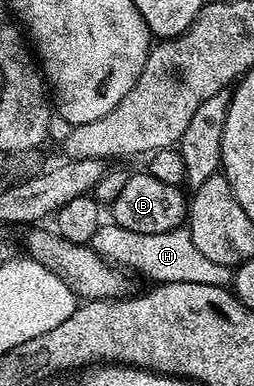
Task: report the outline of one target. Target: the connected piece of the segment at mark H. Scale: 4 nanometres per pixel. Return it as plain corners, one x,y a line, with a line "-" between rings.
113,222
101,223
88,243
93,251
119,269
146,276
148,281
161,283
212,284
227,287
233,279
231,267
215,264
200,253
193,243
189,229
178,227
162,233
144,233
120,228

